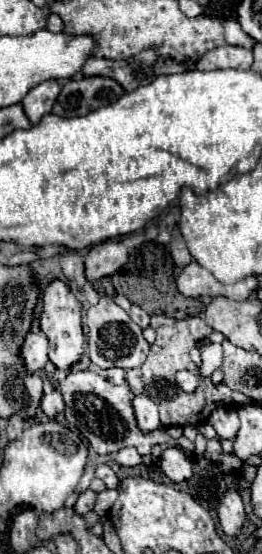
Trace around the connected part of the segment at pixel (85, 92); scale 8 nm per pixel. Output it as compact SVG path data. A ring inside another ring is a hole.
M91 76L81 80L69 80L53 106L53 114L61 118L87 116L89 112L113 104L117 96L123 96L125 90L111 78Z

